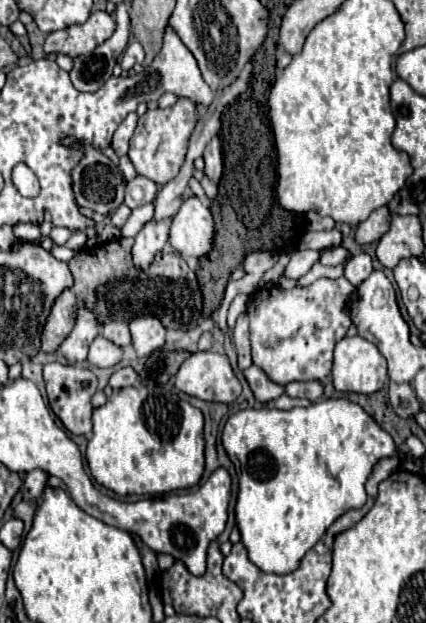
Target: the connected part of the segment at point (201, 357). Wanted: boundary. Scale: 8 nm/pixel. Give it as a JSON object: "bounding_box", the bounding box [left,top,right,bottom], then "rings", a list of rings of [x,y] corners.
{"bounding_box":[174,352,242,402],"rings":[[[196,352],[182,362],[174,386],[206,402],[234,402],[242,386],[234,376],[228,356],[216,352]]]}

